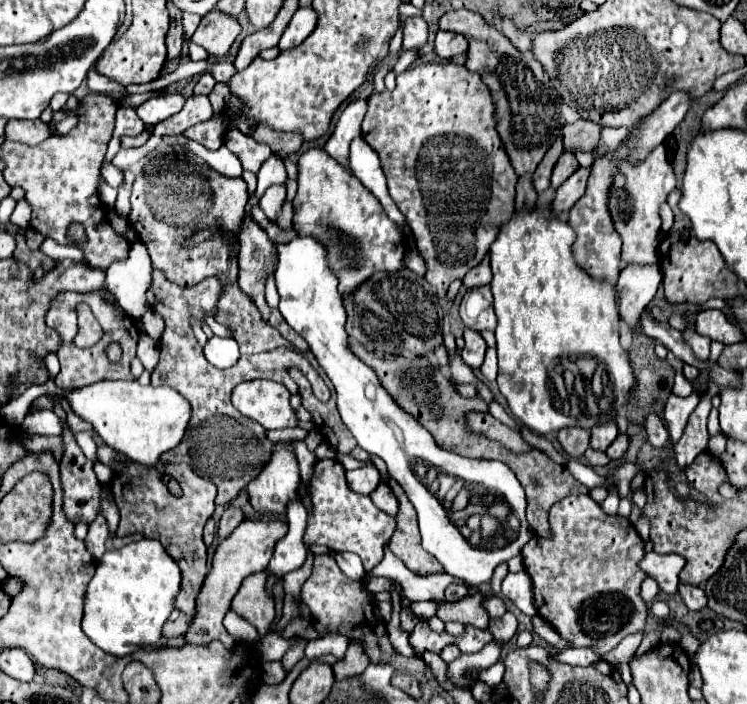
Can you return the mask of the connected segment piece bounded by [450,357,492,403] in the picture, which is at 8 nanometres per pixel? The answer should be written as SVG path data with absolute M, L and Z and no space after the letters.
M450 357L450 377L454 383L470 383L478 389L478 395L482 395L482 399L486 403L492 401L492 393L490 389L474 375L474 371L462 361L462 357Z

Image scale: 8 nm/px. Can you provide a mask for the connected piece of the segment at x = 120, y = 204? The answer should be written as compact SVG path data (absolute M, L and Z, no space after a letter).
M124 171L124 187L118 189L118 199L116 199L116 213L124 219L128 219L130 213L130 191L132 191L132 183L134 183L134 175L130 171Z

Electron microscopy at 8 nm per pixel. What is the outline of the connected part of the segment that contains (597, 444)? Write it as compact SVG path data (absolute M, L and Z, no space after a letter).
M614 421L604 423L602 427L594 427L592 431L592 439L590 439L590 447L596 451L606 451L612 441L618 437L618 427Z

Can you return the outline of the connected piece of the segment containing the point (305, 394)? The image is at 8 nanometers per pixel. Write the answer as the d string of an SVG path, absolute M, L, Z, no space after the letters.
M288 371L288 373L298 383L302 405L312 415L316 429L324 435L324 439L328 443L334 445L332 447L334 451L350 453L356 447L356 443L354 443L354 437L350 435L350 431L346 431L346 427L342 427L342 419L338 419L338 411L336 411L336 403L334 403L334 393L332 393L330 401L322 403L322 401L318 401L314 397L308 379L300 371Z

